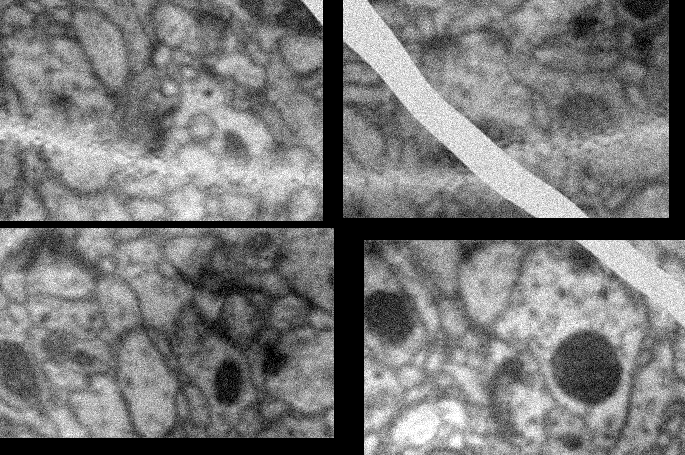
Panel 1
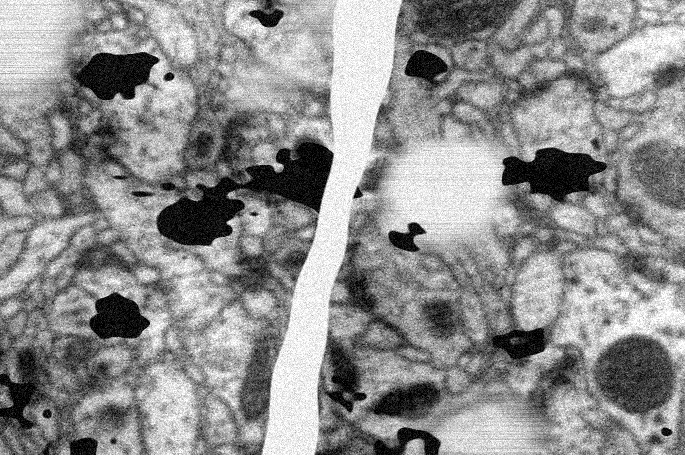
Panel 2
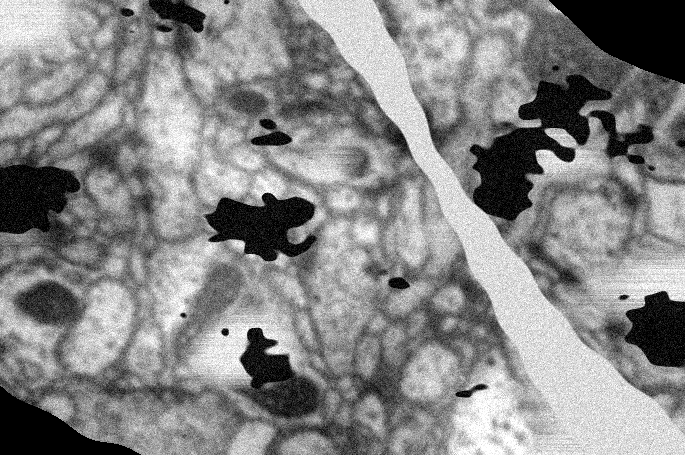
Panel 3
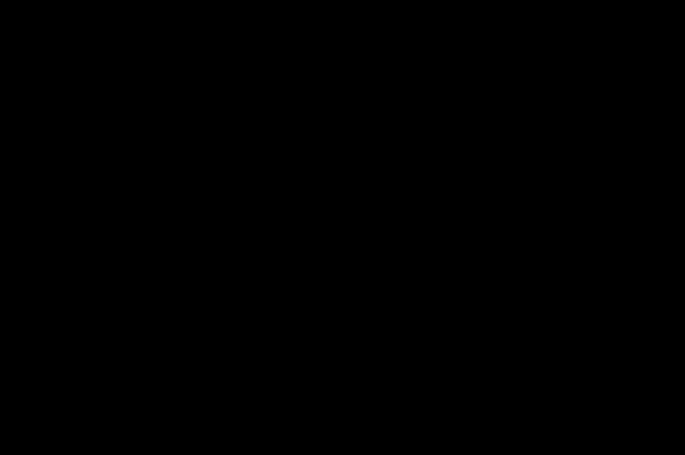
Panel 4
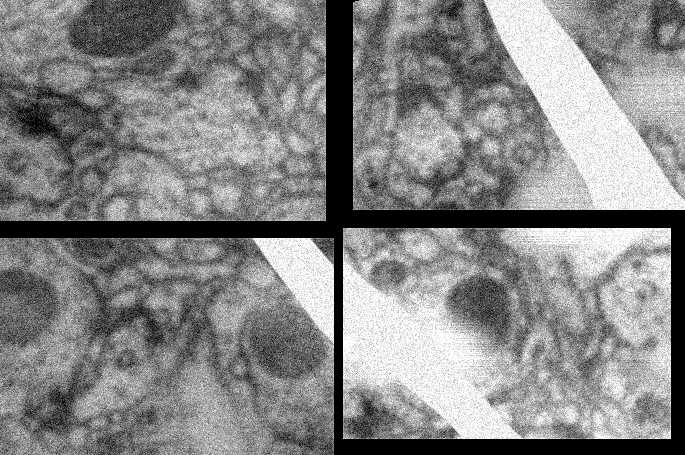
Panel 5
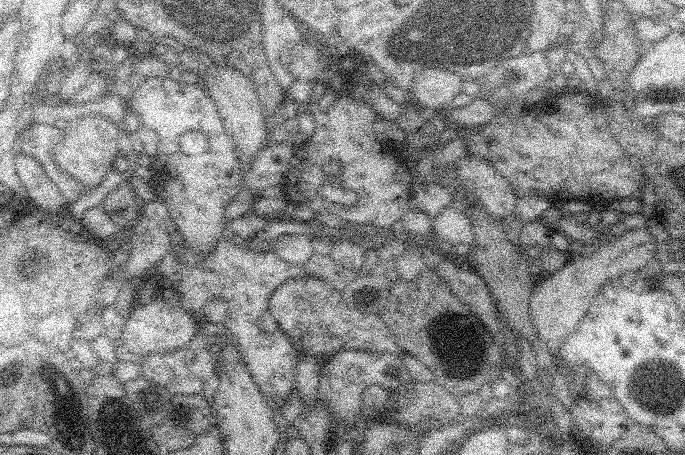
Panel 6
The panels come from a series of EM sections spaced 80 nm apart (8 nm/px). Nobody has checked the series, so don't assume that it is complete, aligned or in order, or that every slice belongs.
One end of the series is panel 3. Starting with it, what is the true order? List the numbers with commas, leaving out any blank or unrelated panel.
3, 2, 1, 6, 5

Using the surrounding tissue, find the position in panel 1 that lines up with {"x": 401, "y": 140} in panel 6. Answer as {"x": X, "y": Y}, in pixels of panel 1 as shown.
{"x": 267, "y": 102}

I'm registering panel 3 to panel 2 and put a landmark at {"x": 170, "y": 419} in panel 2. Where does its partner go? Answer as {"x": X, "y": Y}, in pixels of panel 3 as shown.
{"x": 105, "y": 325}

